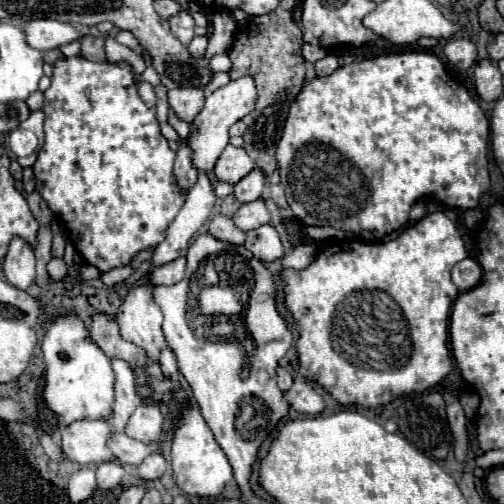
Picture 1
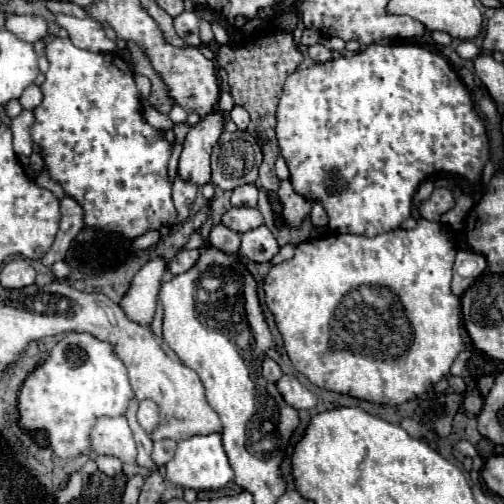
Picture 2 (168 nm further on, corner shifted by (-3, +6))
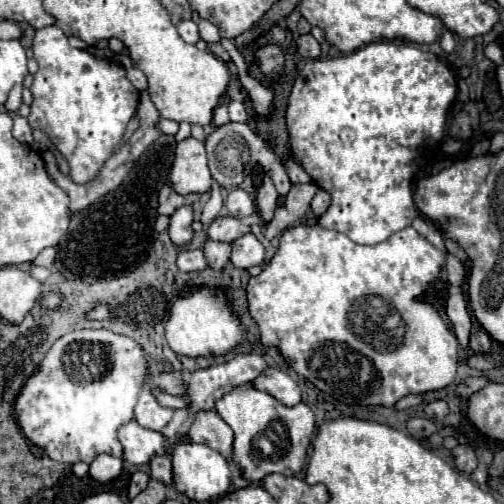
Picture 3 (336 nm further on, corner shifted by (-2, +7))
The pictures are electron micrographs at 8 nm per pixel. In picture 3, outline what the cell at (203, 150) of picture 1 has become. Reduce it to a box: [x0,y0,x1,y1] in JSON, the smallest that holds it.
[169,138,211,194]

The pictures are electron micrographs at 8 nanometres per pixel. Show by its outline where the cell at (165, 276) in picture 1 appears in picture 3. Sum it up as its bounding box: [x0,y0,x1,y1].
[177,250,207,272]

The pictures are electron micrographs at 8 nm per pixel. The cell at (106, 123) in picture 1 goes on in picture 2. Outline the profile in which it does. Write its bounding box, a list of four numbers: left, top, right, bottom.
[32,37,178,241]

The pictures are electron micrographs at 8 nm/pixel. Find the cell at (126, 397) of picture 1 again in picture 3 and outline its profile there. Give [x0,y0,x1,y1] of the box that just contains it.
[149,456,173,486]

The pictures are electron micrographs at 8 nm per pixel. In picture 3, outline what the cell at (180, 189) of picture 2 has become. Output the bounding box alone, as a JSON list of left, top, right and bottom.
[169,206,193,246]

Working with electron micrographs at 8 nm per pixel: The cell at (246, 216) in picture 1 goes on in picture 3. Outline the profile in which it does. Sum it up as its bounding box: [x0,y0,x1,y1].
[207,216,249,242]

